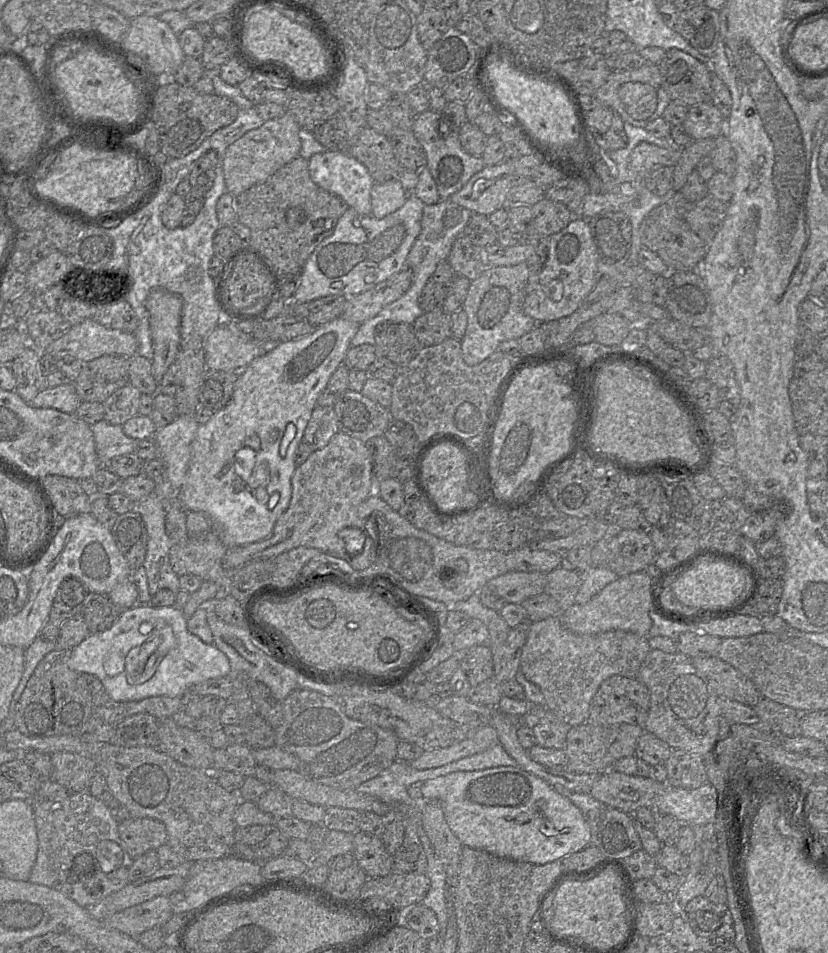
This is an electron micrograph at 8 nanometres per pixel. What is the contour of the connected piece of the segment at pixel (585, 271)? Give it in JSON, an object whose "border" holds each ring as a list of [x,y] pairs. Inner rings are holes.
{"border":[[[576,217],[561,231],[549,237],[548,257],[539,273],[531,273],[524,289],[523,310],[538,323],[557,320],[572,314],[597,282],[599,256],[593,242],[587,219]]]}

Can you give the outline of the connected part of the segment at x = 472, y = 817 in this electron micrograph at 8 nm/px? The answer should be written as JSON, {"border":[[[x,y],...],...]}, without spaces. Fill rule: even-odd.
{"border":[[[519,765],[453,772],[425,781],[421,789],[424,800],[441,803],[448,825],[463,846],[500,858],[546,864],[591,844],[589,824],[581,810]]]}

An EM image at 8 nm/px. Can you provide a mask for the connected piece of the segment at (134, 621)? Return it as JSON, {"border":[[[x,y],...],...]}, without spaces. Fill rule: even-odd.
{"border":[[[136,604],[122,609],[112,627],[104,632],[93,633],[68,652],[67,665],[77,673],[96,676],[107,694],[116,701],[139,701],[153,696],[182,697],[200,682],[231,675],[227,655],[214,644],[206,644],[187,629],[188,618],[176,606],[154,607]]]}

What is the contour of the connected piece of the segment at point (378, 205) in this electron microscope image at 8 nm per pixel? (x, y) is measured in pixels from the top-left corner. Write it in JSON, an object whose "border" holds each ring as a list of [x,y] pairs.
{"border":[[[399,179],[375,183],[371,189],[371,216],[382,219],[400,209],[406,202]]]}

